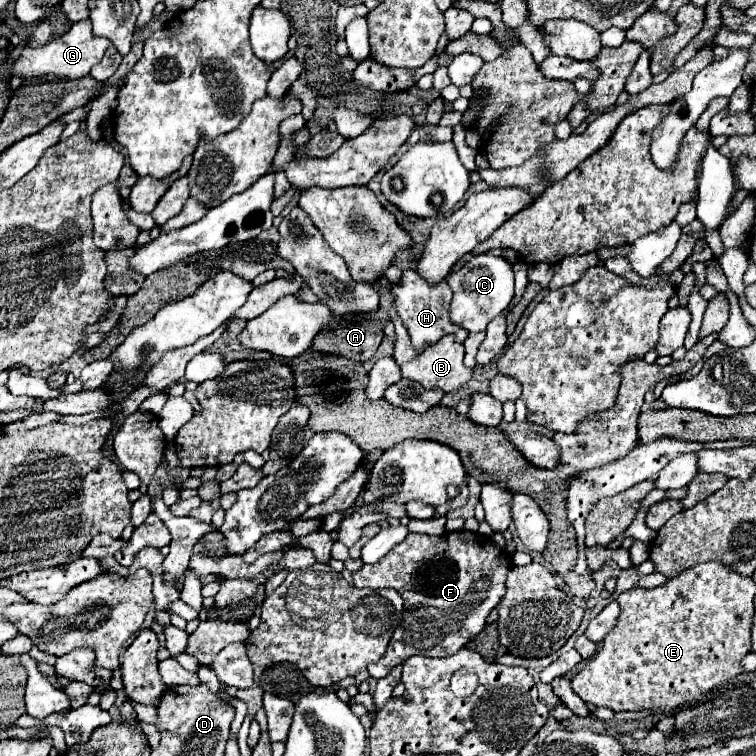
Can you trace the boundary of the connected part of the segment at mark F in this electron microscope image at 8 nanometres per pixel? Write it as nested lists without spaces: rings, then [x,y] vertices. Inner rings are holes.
[[[444,532],[442,536],[428,534],[408,534],[404,542],[394,546],[380,562],[364,566],[354,572],[356,588],[394,588],[404,598],[404,628],[396,628],[384,656],[368,666],[372,678],[380,680],[390,674],[392,668],[402,664],[406,658],[420,654],[430,658],[444,658],[456,654],[468,640],[472,640],[486,624],[486,616],[500,602],[506,592],[506,572],[510,564],[506,554],[502,554],[488,536],[478,532]]]

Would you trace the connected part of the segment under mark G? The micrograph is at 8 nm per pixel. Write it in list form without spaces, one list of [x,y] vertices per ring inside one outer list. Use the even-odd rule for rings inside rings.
[[[80,20],[80,22],[74,22],[66,34],[62,34],[42,46],[30,46],[30,44],[22,46],[20,56],[12,62],[12,76],[30,80],[30,78],[42,78],[42,76],[54,74],[62,80],[76,80],[76,78],[86,76],[90,72],[90,68],[102,60],[108,44],[110,42],[106,38],[98,38],[92,34],[90,20]]]

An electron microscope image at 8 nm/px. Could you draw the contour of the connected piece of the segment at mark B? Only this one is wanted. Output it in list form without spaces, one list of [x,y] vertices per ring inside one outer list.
[[[382,288],[380,290],[380,308],[384,312],[388,312],[390,320],[394,322],[394,328],[396,328],[396,344],[394,344],[394,354],[392,358],[396,360],[396,364],[400,366],[402,370],[402,376],[408,378],[408,380],[414,380],[414,382],[420,382],[424,388],[442,388],[444,392],[456,392],[462,384],[466,384],[472,376],[472,368],[466,368],[464,366],[464,346],[460,342],[454,340],[454,336],[444,336],[442,340],[438,340],[436,344],[430,344],[426,346],[422,352],[418,352],[412,342],[410,342],[410,336],[406,332],[406,328],[402,326],[402,320],[395,309],[394,301],[390,290]]]

